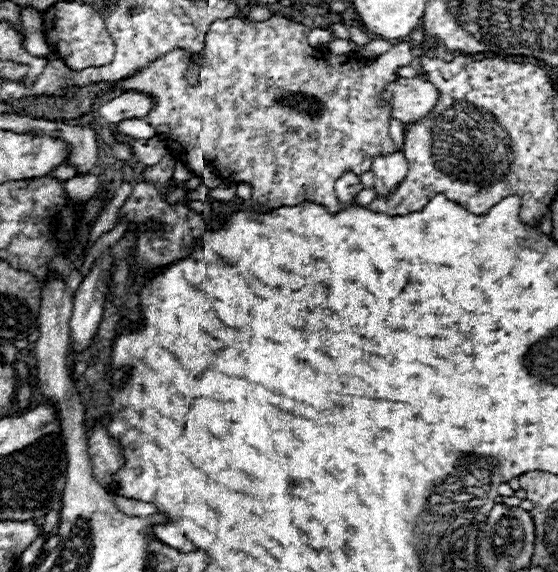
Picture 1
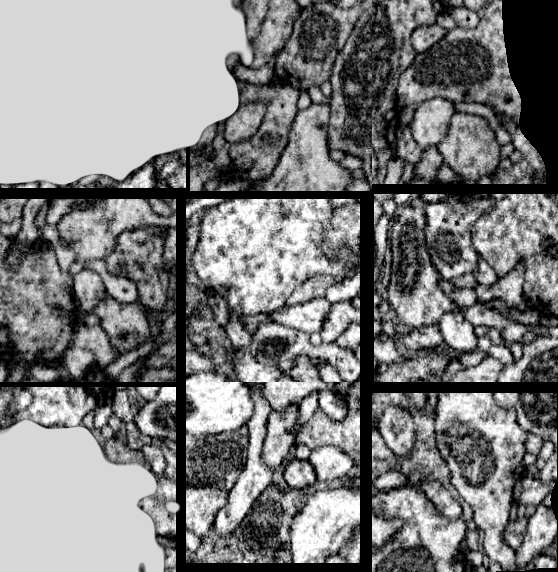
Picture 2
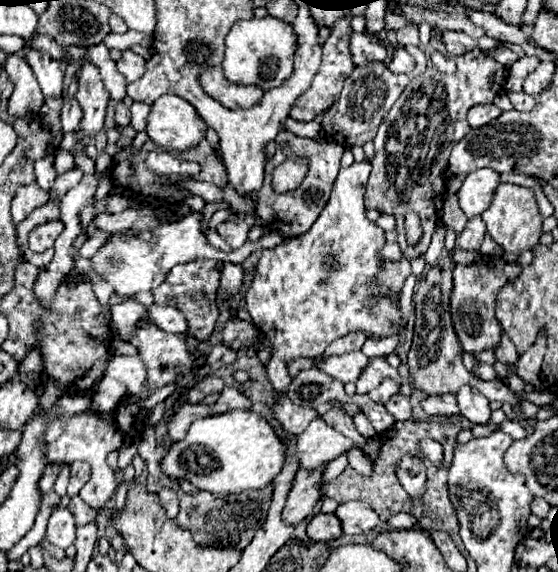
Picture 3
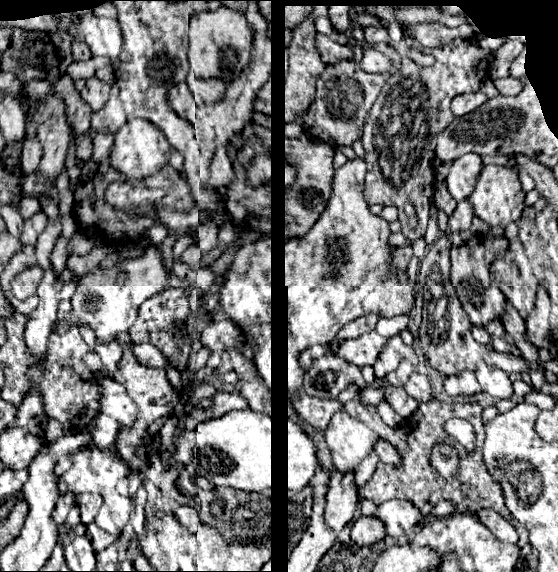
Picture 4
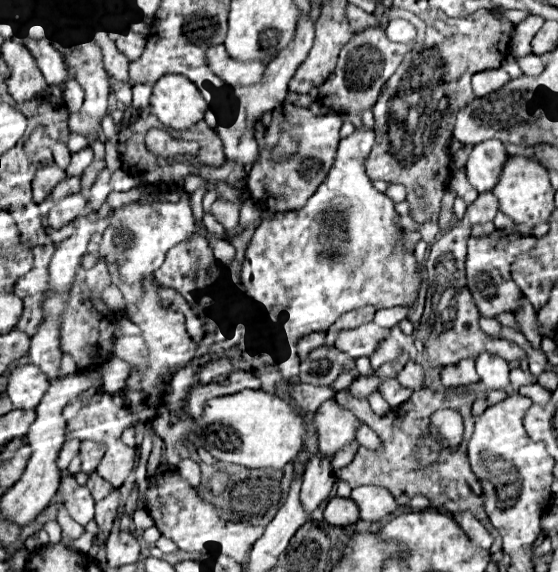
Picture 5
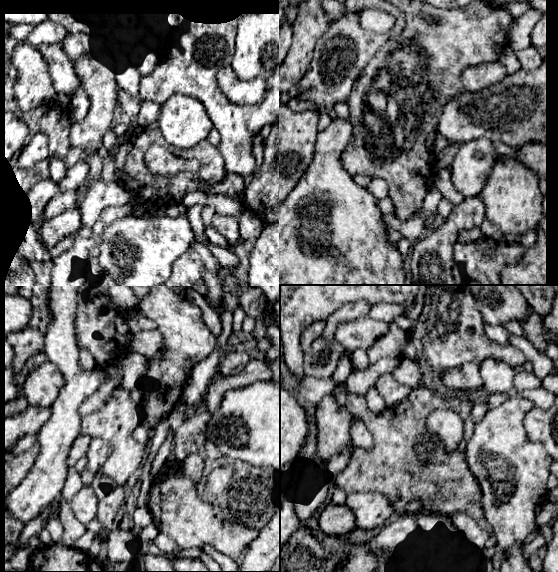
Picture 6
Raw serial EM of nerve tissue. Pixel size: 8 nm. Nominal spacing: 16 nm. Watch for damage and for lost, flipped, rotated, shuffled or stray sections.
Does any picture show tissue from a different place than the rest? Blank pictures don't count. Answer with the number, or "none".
1

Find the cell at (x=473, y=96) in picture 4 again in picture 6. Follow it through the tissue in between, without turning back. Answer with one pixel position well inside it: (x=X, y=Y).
(x=482, y=76)

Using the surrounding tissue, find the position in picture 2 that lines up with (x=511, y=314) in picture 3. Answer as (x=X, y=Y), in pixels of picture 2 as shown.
(x=489, y=241)

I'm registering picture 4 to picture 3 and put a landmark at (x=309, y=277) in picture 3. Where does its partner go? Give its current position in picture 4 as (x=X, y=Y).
(x=313, y=273)

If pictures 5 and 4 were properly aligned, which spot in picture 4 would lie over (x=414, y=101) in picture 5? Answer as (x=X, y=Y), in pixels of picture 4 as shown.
(x=398, y=128)

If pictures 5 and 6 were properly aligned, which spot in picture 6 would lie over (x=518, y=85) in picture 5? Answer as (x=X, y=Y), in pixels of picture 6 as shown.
(x=514, y=80)

